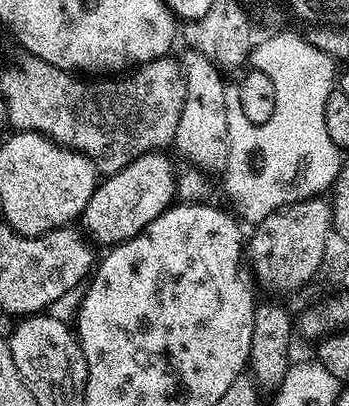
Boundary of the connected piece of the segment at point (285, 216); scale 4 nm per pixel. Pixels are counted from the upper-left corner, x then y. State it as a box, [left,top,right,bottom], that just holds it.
[247,198,333,292]

